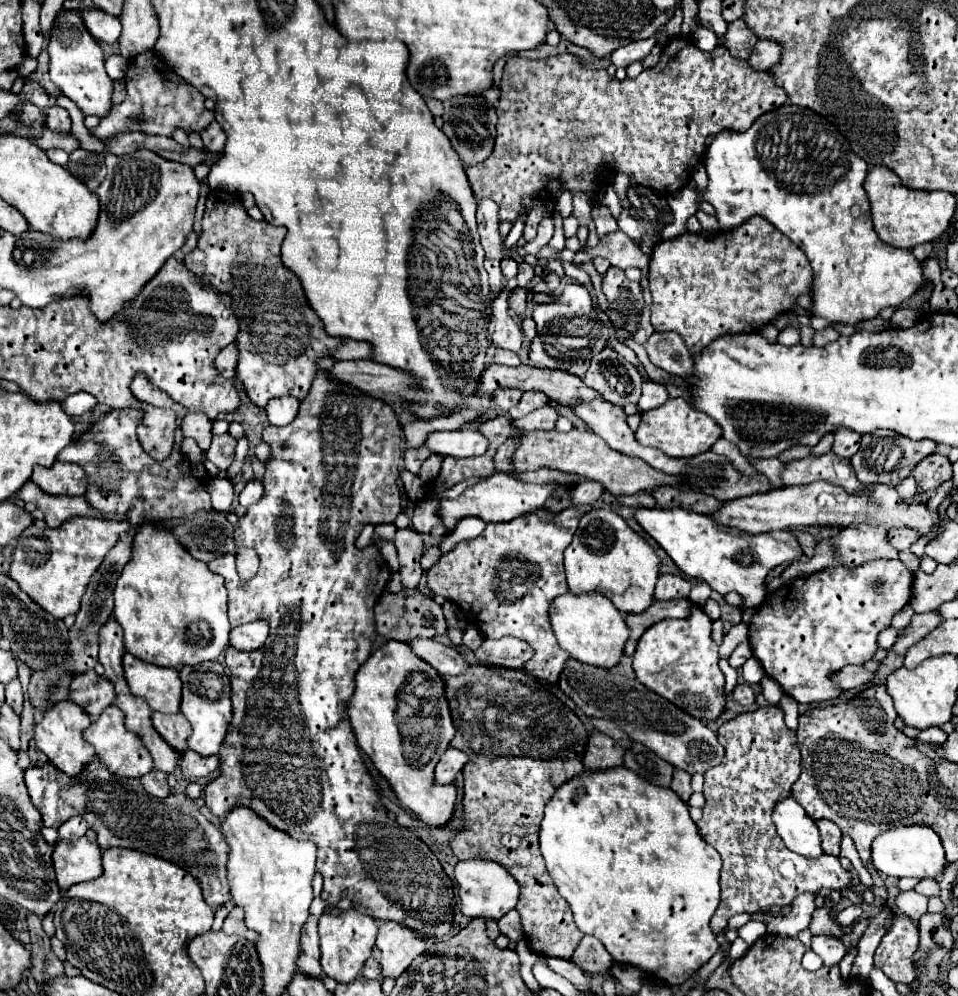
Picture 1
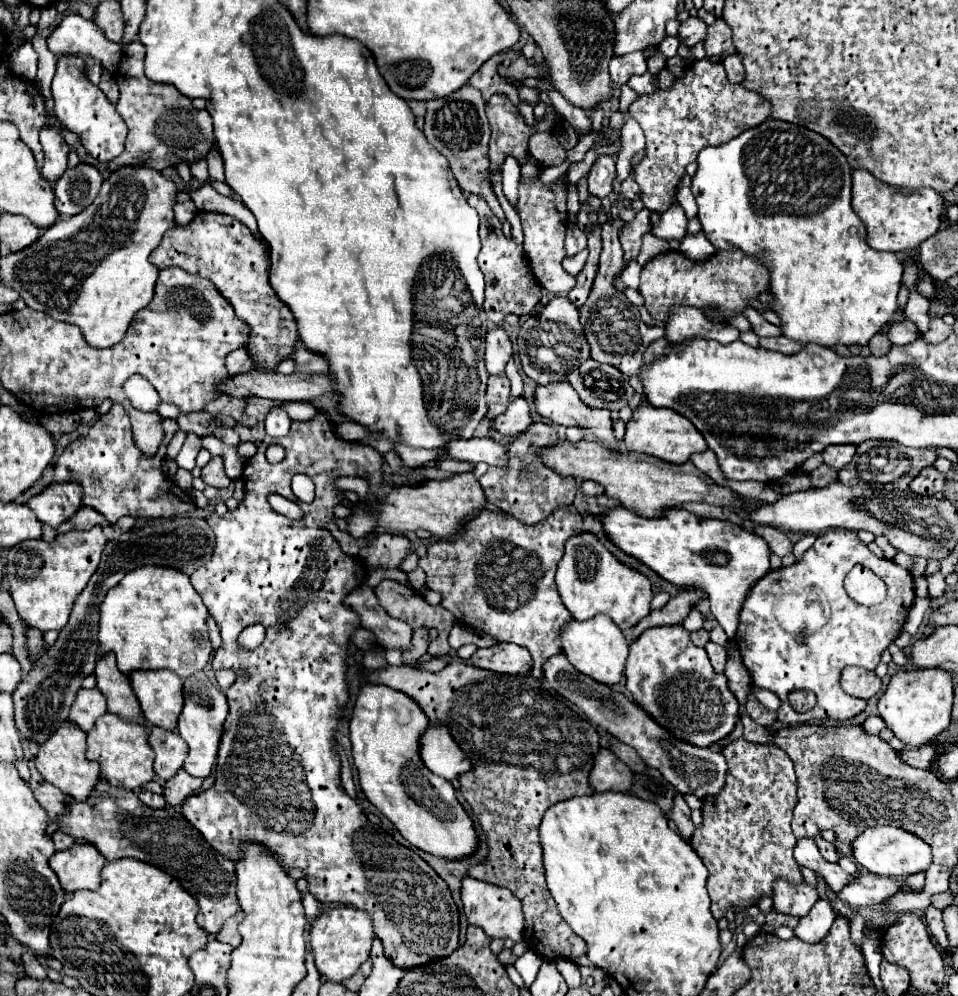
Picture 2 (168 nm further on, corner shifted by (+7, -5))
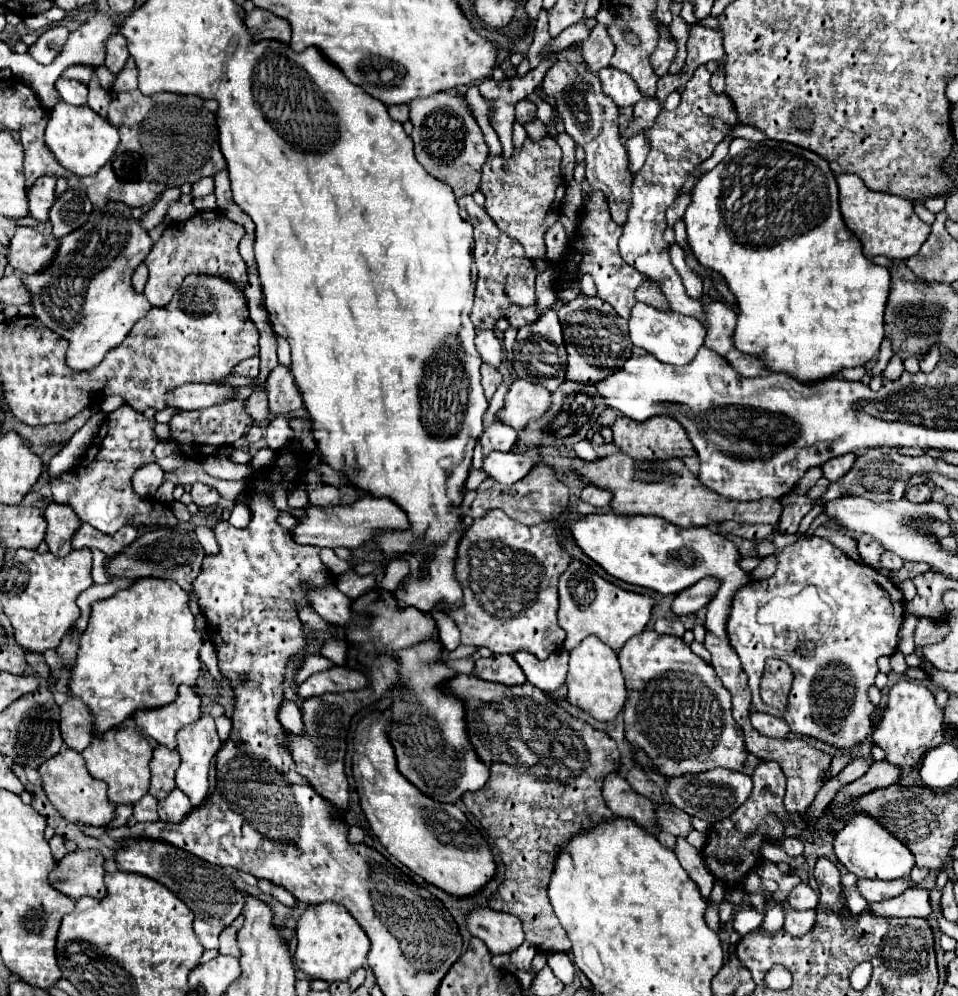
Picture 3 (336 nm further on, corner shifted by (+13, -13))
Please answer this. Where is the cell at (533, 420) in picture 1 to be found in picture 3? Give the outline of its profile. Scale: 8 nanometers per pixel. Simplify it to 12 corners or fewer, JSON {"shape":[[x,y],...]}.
{"shape":[[544,460],[512,486],[478,486],[472,518],[500,508],[536,526],[562,514],[568,486]]}

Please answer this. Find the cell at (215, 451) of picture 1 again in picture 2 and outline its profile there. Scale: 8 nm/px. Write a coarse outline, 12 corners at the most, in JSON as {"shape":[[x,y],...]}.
{"shape":[[212,458],[202,468],[206,486],[226,488],[232,480],[222,458]]}

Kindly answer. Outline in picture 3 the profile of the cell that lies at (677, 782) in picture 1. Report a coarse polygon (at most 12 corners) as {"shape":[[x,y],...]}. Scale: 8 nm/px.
{"shape":[[676,838],[682,868],[708,900],[714,876],[706,868],[700,850],[686,838]]}

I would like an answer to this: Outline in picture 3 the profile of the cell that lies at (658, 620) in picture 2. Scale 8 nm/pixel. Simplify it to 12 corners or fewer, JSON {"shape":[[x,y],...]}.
{"shape":[[706,578],[676,594],[672,612],[688,616],[710,602],[718,580]]}

